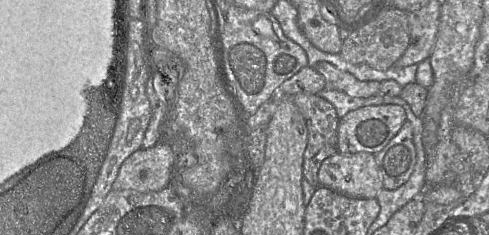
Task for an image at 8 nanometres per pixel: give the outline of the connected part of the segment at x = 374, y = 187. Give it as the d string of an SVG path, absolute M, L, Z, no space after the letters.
M368 152L356 154L338 153L325 159L319 169L320 186L358 199L374 199L383 189L383 176L375 155Z

